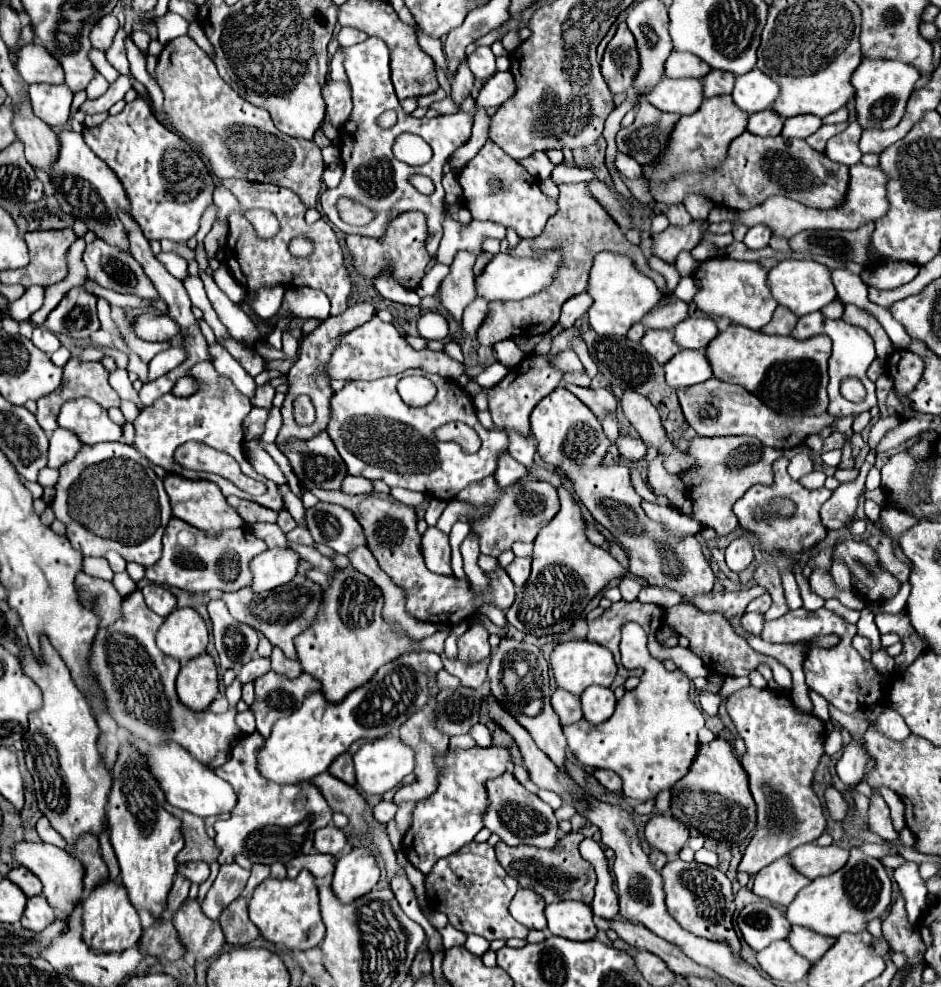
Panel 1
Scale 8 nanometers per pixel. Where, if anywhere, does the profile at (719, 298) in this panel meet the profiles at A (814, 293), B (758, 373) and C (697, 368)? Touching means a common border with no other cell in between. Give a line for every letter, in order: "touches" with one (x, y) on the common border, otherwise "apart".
A: touches (770, 290)
B: touches (744, 326)
C: apart

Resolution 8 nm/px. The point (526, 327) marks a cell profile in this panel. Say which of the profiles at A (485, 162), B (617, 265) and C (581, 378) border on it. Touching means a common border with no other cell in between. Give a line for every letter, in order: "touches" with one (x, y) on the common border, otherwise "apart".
A: touches (545, 224)
B: touches (626, 257)
C: apart

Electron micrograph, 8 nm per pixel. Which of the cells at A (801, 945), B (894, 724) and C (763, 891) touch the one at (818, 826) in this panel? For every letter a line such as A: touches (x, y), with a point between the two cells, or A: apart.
A: apart
B: apart
C: touches (769, 864)

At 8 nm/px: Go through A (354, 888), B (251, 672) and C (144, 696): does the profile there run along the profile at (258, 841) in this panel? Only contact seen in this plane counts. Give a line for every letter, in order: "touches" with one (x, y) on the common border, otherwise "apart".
A: apart
B: apart
C: touches (235, 743)

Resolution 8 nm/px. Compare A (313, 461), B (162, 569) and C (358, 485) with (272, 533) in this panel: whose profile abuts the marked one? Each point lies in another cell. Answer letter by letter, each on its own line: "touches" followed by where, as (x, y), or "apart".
A: apart
B: touches (257, 537)
C: apart

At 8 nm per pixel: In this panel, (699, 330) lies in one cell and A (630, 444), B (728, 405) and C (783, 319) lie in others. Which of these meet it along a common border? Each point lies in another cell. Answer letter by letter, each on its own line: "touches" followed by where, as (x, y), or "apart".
A: apart
B: apart
C: apart

